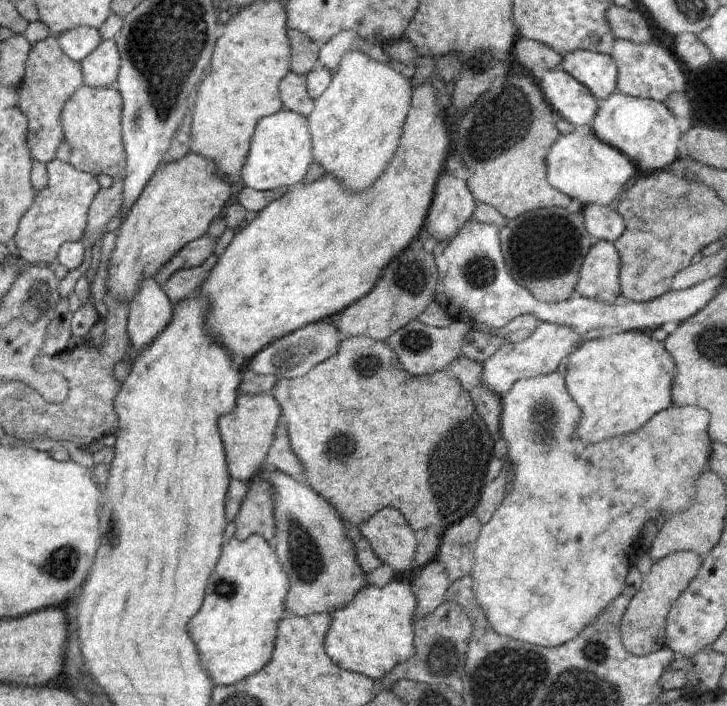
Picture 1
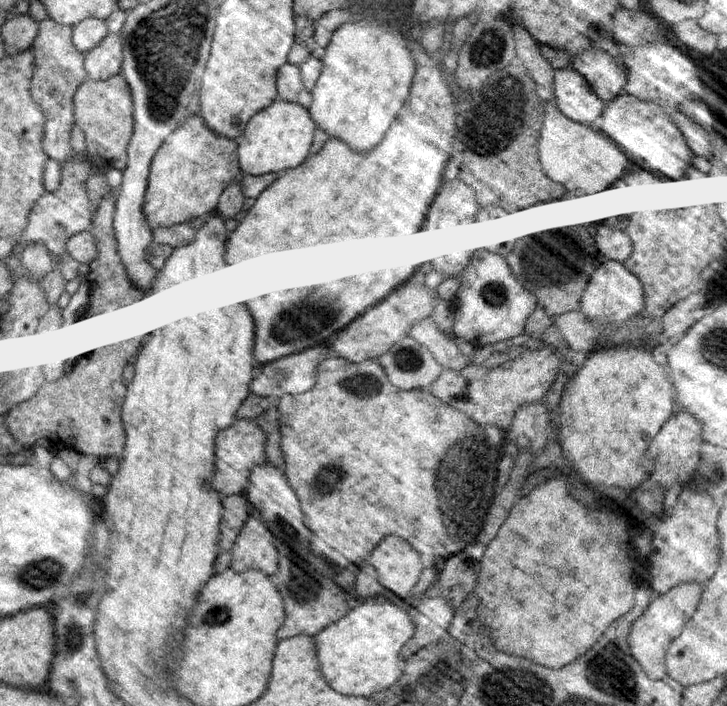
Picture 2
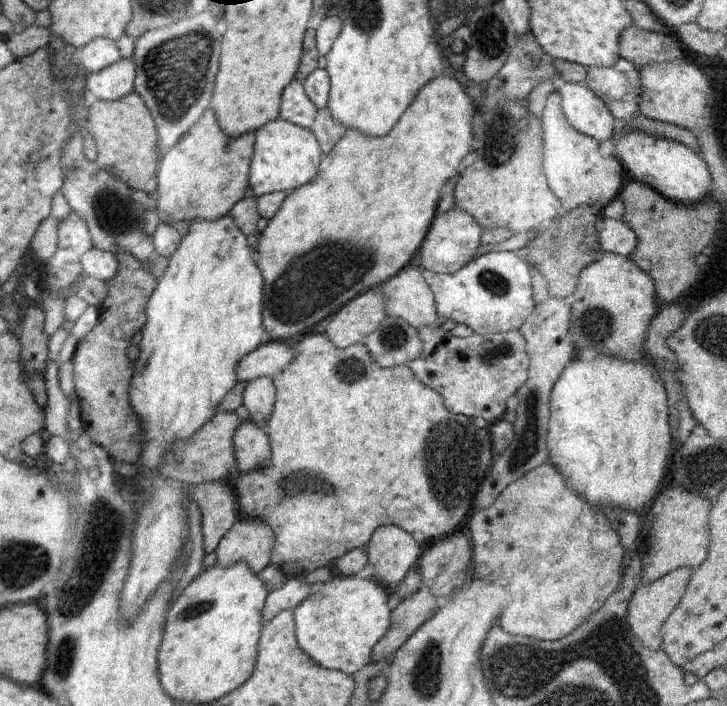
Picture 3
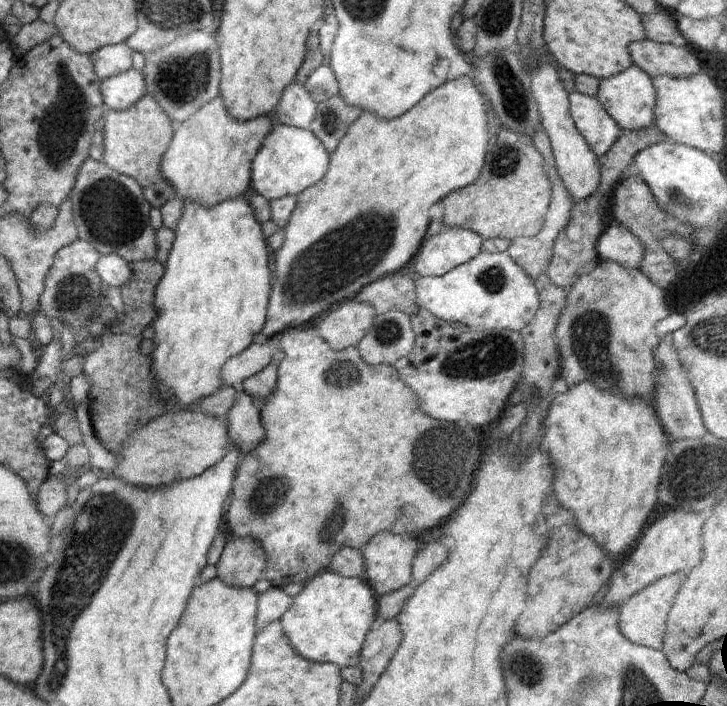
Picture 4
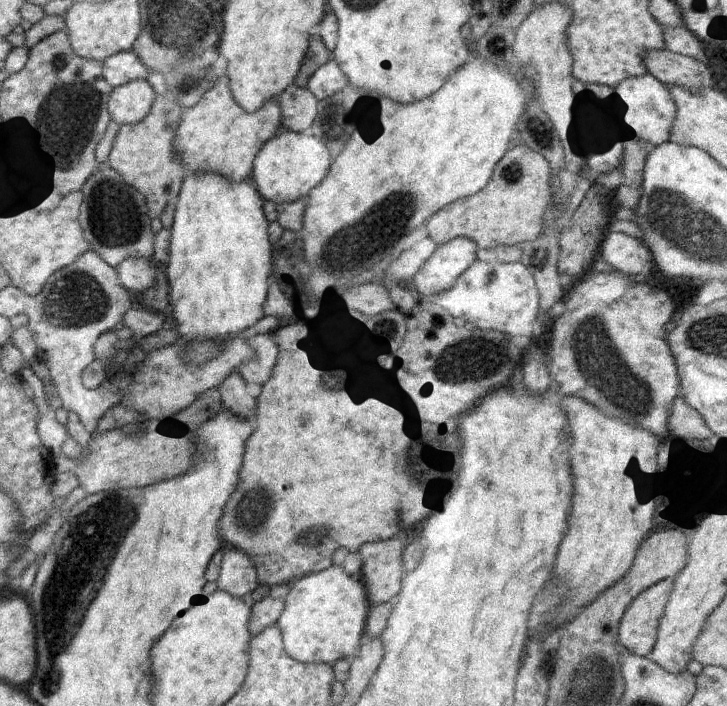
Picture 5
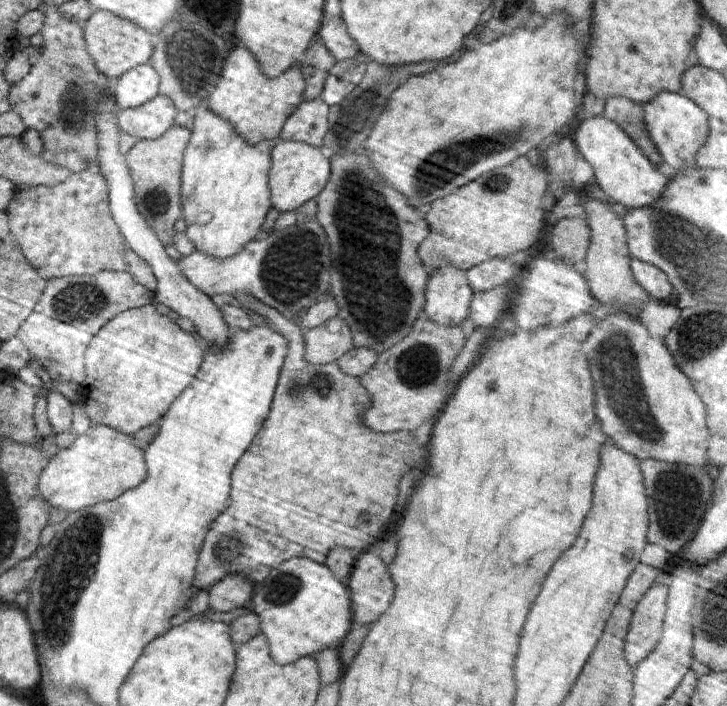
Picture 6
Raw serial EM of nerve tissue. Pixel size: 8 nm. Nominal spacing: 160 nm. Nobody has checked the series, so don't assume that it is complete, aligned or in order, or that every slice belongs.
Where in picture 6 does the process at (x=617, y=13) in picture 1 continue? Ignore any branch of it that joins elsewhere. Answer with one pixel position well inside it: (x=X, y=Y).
(x=709, y=90)

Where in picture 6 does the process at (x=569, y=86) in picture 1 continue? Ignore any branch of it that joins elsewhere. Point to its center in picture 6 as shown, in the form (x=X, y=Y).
(x=621, y=171)

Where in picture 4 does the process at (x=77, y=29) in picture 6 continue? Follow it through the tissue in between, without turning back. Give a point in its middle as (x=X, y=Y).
(x=50, y=107)

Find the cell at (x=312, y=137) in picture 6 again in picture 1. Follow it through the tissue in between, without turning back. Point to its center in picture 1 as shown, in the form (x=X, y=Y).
(x=295, y=95)

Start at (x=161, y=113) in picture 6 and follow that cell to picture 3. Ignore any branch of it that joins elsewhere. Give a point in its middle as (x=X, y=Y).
(x=116, y=83)

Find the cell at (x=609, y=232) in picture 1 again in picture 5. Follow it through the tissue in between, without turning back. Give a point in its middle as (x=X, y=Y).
(x=627, y=255)

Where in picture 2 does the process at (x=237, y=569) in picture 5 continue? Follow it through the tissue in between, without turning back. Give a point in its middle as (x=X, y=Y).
(x=256, y=548)

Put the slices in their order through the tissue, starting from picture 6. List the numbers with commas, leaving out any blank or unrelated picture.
6, 5, 4, 3, 2, 1

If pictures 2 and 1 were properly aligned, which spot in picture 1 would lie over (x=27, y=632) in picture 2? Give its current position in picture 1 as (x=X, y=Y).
(x=26, y=629)

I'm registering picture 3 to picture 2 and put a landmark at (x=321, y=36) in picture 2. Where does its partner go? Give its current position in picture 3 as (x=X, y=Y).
(x=324, y=48)

